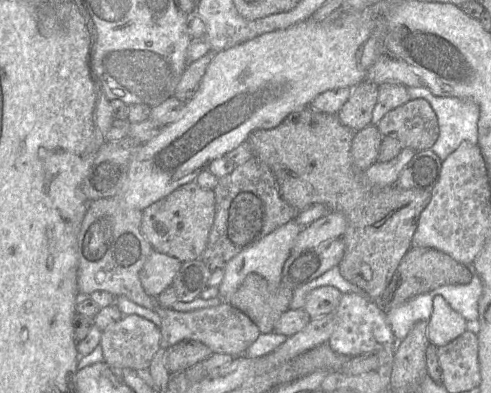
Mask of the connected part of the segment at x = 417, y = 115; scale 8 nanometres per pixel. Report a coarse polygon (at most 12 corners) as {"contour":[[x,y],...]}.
{"contour":[[424,99],[387,112],[376,127],[415,152],[439,137],[437,116]]}

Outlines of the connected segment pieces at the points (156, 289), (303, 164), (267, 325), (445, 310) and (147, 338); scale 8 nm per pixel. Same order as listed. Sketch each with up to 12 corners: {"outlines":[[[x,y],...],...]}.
{"outlines":[[[153,250],[139,274],[156,298],[168,288],[181,262]],[[305,107],[253,155],[298,212],[347,226],[339,272],[371,300],[412,247],[421,189],[369,186],[354,131]],[[249,274],[226,301],[245,313],[260,333],[274,331],[289,310],[290,287],[268,290]],[[435,296],[427,322],[431,345],[445,346],[466,331],[467,320]],[[123,316],[102,331],[108,365],[148,369],[160,347],[153,322]]]}

